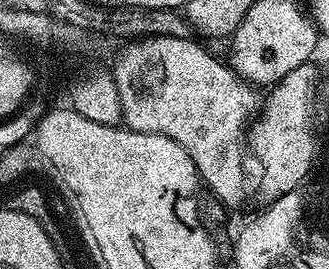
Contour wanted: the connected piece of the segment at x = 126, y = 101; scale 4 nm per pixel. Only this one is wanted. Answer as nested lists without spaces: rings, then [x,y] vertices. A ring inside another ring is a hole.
[[[151,36],[149,38],[138,38],[132,40],[132,42],[130,42],[128,45],[121,47],[119,54],[116,56],[115,62],[112,64],[112,66],[114,67],[111,67],[111,74],[119,91],[119,101],[121,102],[121,118],[123,120],[124,126],[128,127],[131,131],[138,131],[139,133],[151,133],[152,135],[162,135],[163,137],[167,137],[171,141],[178,143],[180,147],[182,147],[182,149],[186,151],[187,154],[189,154],[193,164],[197,166],[197,174],[199,176],[200,182],[202,184],[209,183],[210,189],[213,190],[212,198],[216,200],[216,202],[220,203],[222,208],[225,209],[229,209],[229,207],[241,207],[245,203],[245,167],[243,164],[241,164],[241,147],[243,151],[243,144],[247,139],[247,128],[250,126],[250,124],[252,124],[255,116],[259,111],[259,95],[257,99],[257,94],[259,94],[259,91],[258,88],[254,86],[254,84],[251,84],[245,79],[241,78],[241,76],[233,70],[232,66],[230,66],[228,62],[220,63],[221,59],[218,58],[218,56],[214,54],[208,46],[203,45],[203,47],[200,47],[200,45],[196,43],[196,41],[198,42],[198,40],[193,37],[190,39],[180,39],[179,37],[175,36]]]

